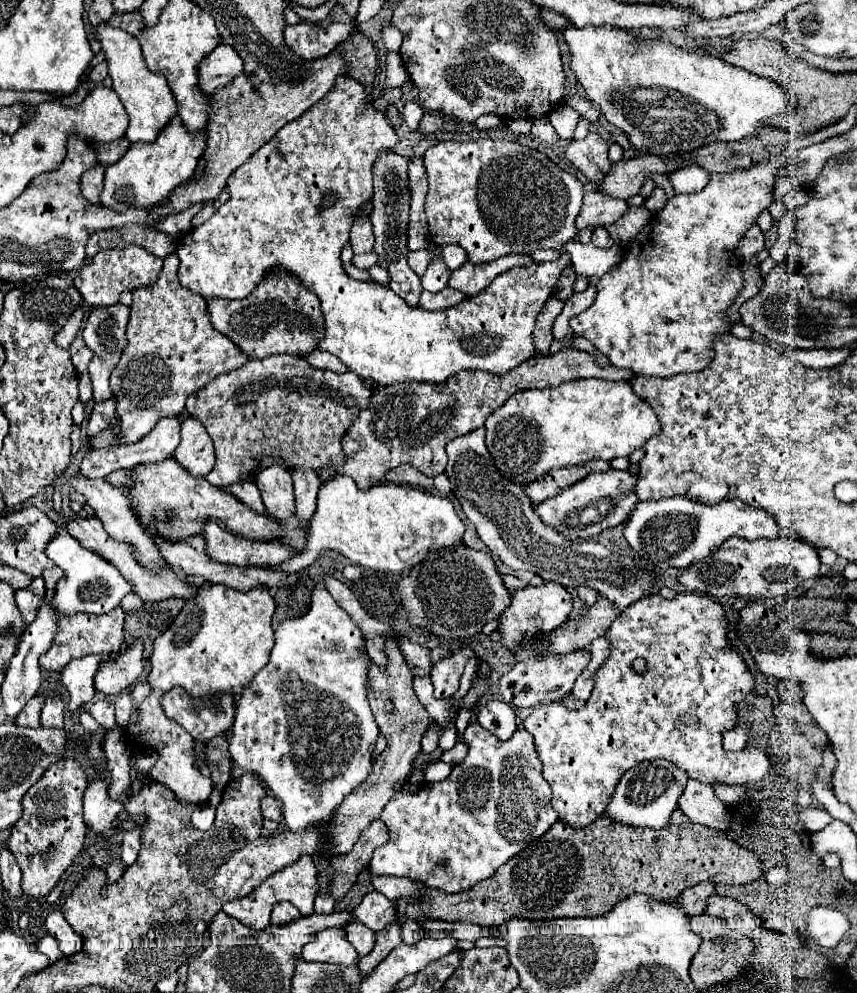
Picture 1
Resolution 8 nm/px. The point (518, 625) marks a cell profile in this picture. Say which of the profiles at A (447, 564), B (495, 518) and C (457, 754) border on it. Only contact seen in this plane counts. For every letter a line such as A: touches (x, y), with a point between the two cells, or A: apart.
A: touches (505, 610)
B: touches (557, 583)
C: apart

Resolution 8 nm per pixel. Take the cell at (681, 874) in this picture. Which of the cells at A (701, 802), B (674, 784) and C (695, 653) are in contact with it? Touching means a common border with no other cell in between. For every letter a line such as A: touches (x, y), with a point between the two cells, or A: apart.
A: touches (697, 822)
B: touches (639, 826)
C: touches (579, 827)

